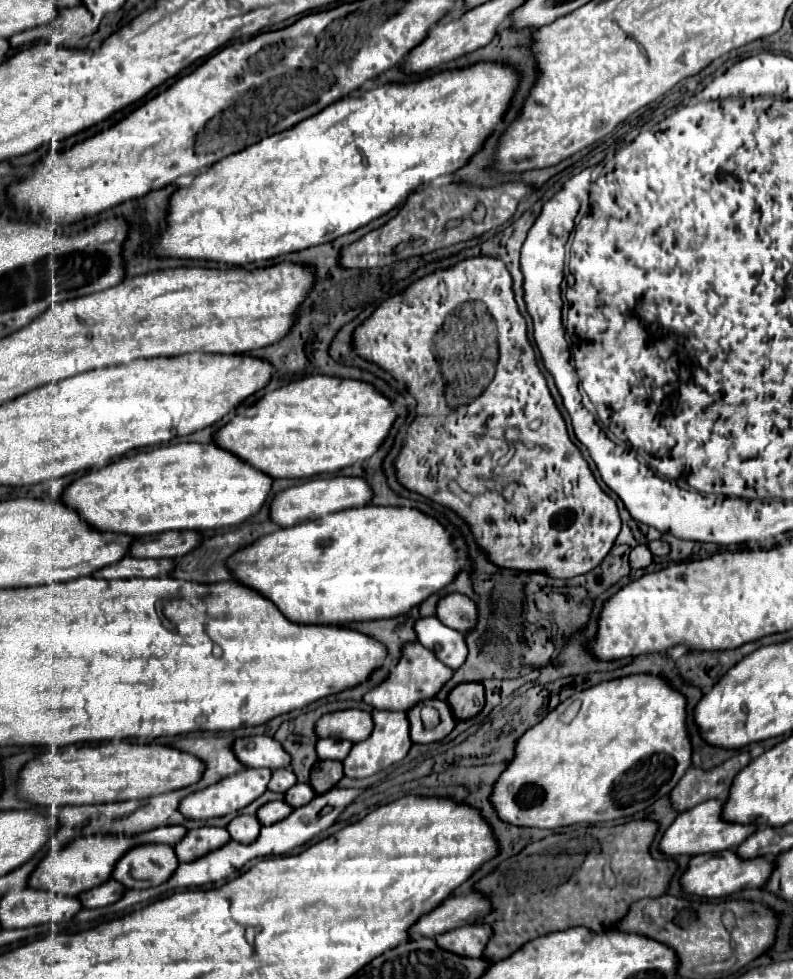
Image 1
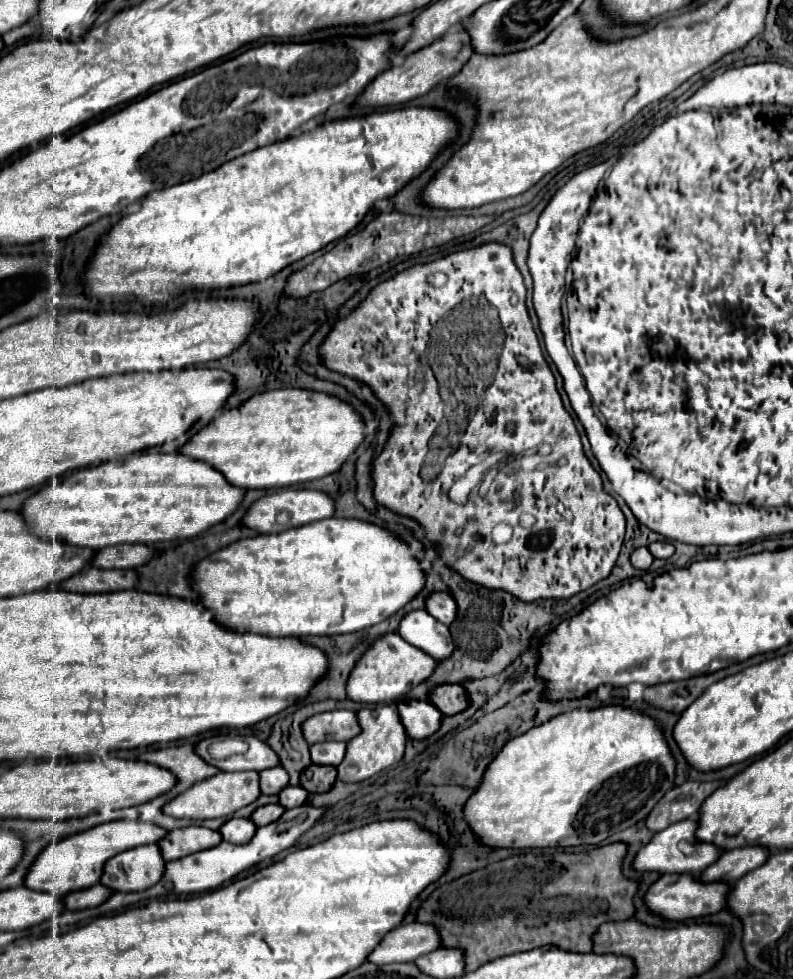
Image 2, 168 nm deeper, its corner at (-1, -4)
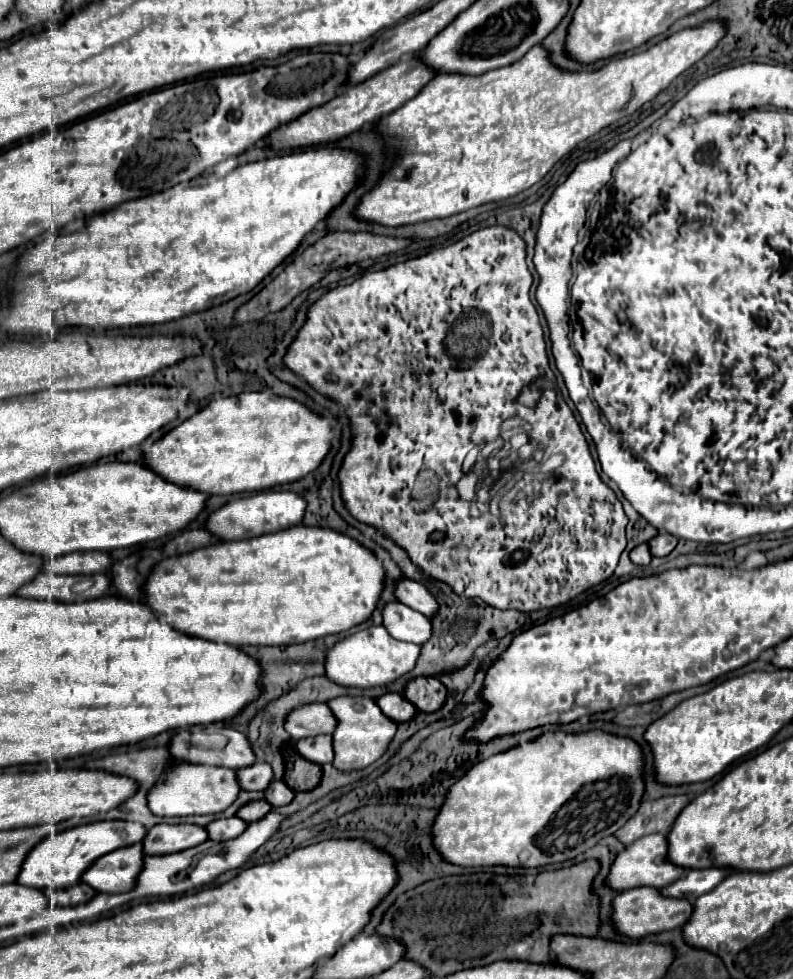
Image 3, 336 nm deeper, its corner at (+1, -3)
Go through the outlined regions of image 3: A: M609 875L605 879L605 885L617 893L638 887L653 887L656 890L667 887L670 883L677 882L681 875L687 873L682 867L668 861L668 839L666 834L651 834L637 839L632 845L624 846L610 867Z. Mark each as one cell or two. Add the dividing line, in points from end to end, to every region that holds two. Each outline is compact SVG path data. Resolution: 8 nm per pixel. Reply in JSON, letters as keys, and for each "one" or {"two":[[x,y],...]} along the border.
{"A":"one"}

